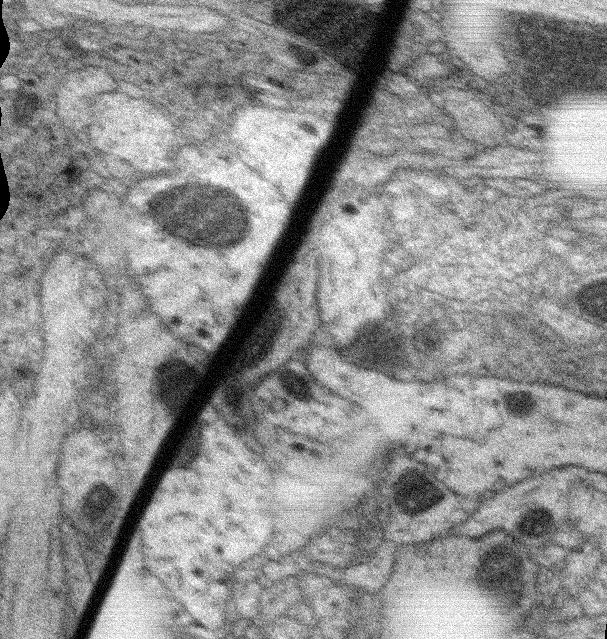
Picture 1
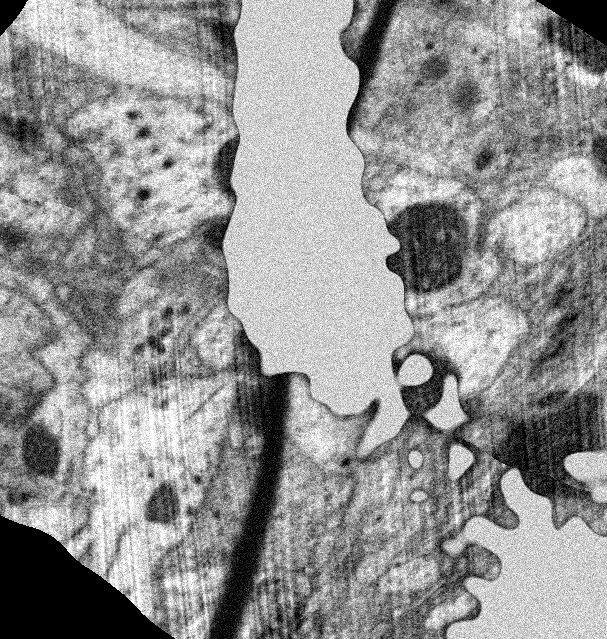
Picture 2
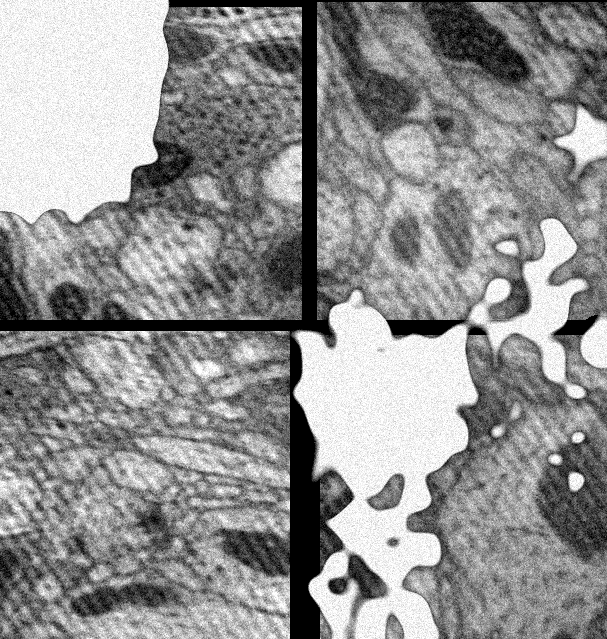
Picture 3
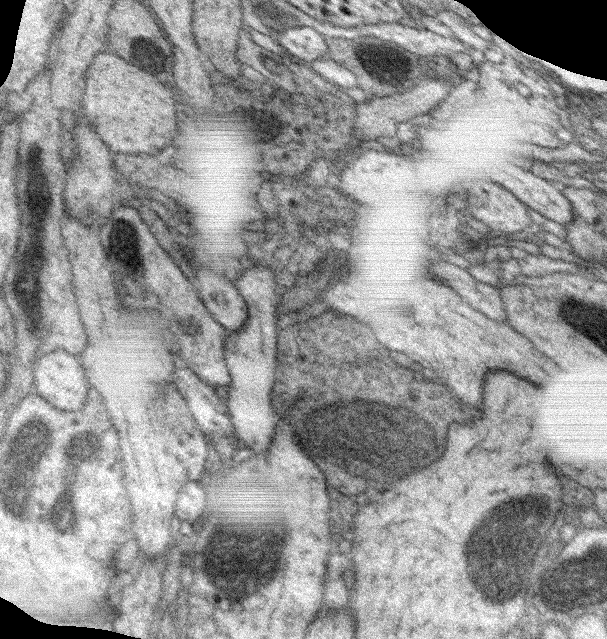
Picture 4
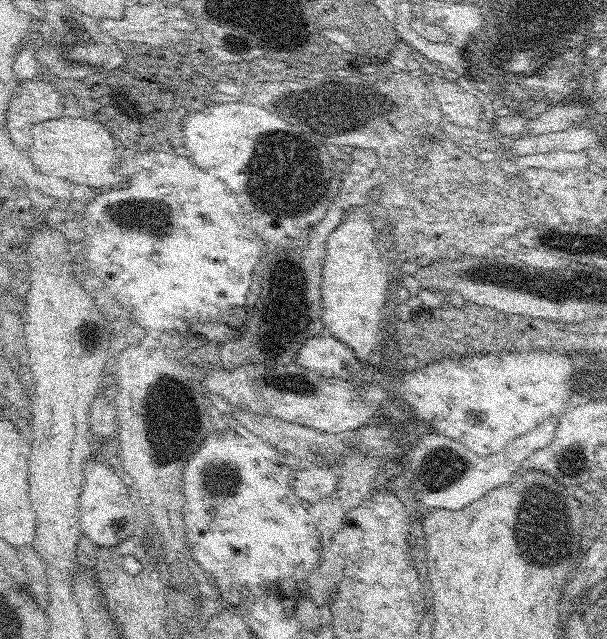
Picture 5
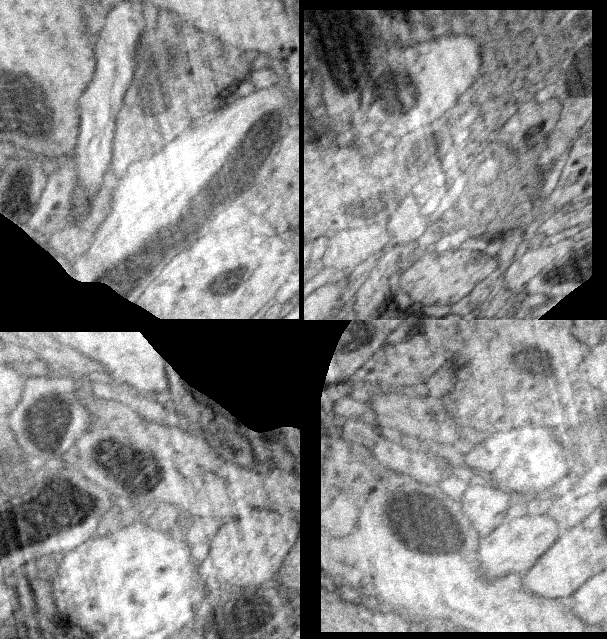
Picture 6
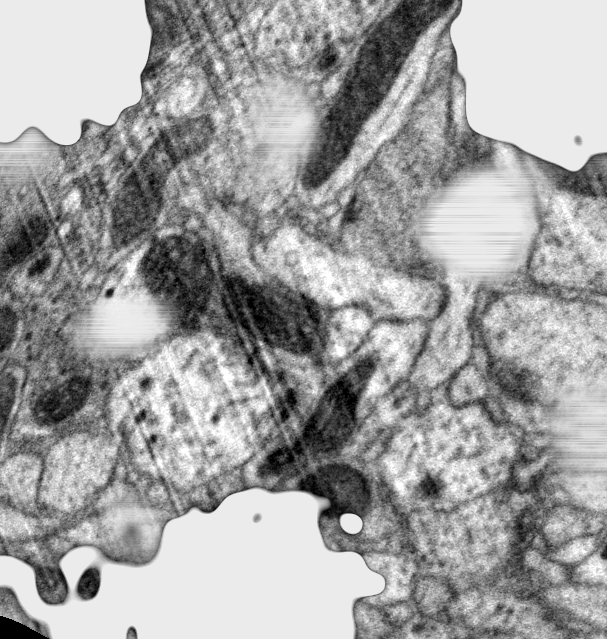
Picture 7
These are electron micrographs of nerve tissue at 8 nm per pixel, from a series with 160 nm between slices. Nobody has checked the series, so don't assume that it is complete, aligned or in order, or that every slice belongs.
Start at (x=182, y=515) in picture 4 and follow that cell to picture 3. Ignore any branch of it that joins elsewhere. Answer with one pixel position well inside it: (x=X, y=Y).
(x=588, y=197)

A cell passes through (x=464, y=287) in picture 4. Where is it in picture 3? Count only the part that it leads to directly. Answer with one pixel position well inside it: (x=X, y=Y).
(x=175, y=570)

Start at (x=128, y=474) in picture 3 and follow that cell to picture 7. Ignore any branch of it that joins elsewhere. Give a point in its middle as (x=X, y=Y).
(x=180, y=99)

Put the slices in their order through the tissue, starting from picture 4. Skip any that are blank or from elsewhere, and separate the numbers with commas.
4, 3, 6, 7, 5, 1, 2

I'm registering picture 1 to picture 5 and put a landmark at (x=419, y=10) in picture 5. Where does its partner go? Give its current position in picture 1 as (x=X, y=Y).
(x=449, y=31)

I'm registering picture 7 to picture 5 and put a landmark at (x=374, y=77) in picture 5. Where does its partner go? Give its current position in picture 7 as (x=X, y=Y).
(x=117, y=159)

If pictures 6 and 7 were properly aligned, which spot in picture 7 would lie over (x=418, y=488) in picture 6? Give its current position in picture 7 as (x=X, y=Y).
(x=536, y=413)

